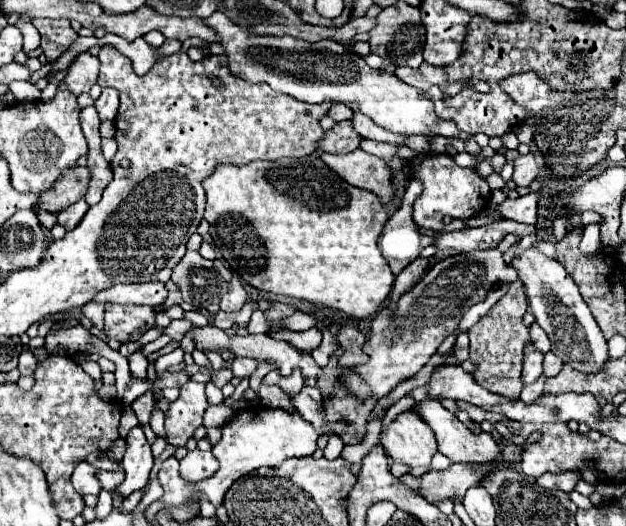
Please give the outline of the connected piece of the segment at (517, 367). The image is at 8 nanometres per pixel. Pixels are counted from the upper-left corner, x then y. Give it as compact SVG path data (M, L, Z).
M521 280L509 284L509 292L475 324L469 328L471 338L471 360L477 370L473 374L475 382L483 388L507 396L509 400L517 400L523 388L521 368L523 368L523 348L529 342L529 330L523 324L523 314L527 312L527 296Z

